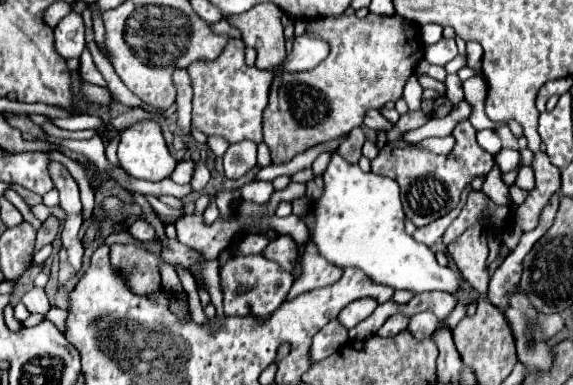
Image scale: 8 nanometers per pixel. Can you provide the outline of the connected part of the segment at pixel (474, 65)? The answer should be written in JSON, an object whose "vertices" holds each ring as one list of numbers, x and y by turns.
{"vertices":[[468,42,468,68,476,72,476,76,482,76,482,46,478,42]]}

